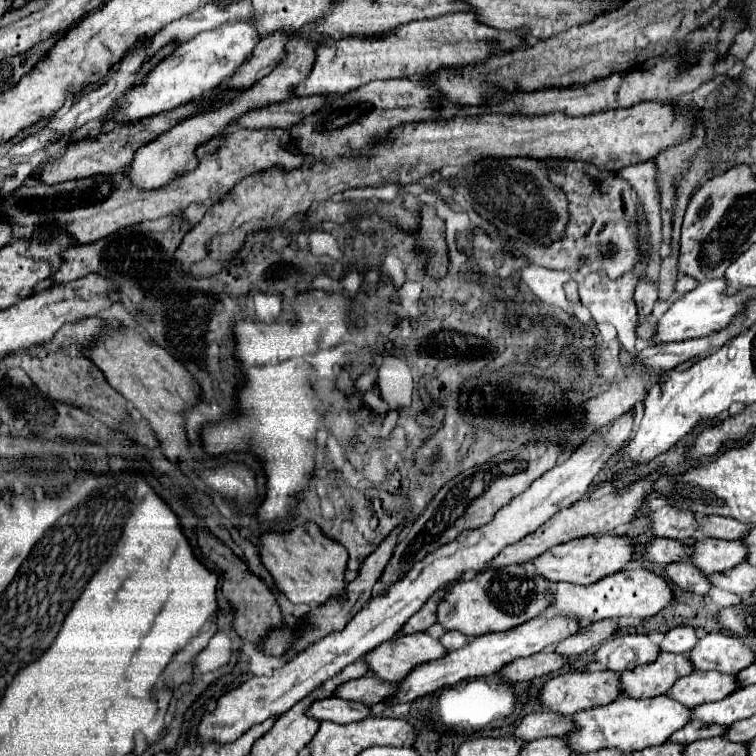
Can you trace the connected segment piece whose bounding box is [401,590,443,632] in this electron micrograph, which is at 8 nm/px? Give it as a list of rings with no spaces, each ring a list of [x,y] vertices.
[[[443,590],[433,594],[433,598],[429,602],[425,602],[425,606],[417,614],[413,614],[413,618],[409,618],[409,622],[401,628],[401,632],[419,632],[419,630],[429,628],[433,624],[433,602],[437,602],[437,598],[441,598],[441,594],[443,594]]]

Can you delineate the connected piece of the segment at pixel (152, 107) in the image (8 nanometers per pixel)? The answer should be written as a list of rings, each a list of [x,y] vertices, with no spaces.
[[[229,22],[229,24],[223,24],[215,30],[207,30],[207,32],[201,32],[197,34],[195,38],[183,42],[171,56],[167,56],[165,60],[161,60],[151,72],[149,76],[143,80],[141,86],[133,88],[124,93],[121,97],[114,101],[115,113],[111,120],[103,125],[101,132],[108,132],[119,124],[132,124],[145,116],[153,116],[153,114],[159,114],[159,112],[165,112],[165,110],[173,110],[185,102],[191,102],[195,98],[201,98],[201,94],[205,92],[213,92],[223,80],[229,80],[237,68],[241,68],[253,54],[253,48],[257,46],[259,42],[259,32],[255,28],[255,24],[251,22]]]

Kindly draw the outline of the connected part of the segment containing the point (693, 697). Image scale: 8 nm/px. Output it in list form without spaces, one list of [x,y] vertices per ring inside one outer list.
[[[691,672],[681,676],[669,690],[669,696],[679,704],[693,708],[705,702],[715,702],[737,690],[737,680],[733,674],[721,672]]]

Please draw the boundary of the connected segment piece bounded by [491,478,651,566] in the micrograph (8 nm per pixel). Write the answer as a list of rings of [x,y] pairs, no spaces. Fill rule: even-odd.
[[[651,478],[639,480],[621,492],[611,492],[607,496],[601,496],[599,500],[579,500],[571,508],[557,512],[545,526],[537,528],[533,534],[525,536],[521,542],[501,550],[497,560],[493,560],[491,564],[493,566],[507,566],[507,564],[517,564],[517,562],[527,562],[527,560],[543,554],[553,544],[561,544],[561,542],[567,542],[567,540],[573,540],[573,538],[585,536],[585,534],[609,534],[617,526],[627,524],[637,514],[639,506],[649,496],[649,492],[651,492]]]

